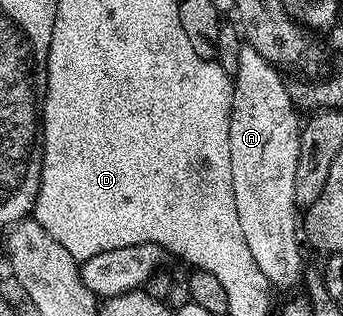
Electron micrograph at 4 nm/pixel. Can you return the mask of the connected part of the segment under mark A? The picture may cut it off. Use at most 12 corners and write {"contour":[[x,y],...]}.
{"contour":[[243,45],[232,76],[232,196],[275,287],[304,278],[299,107]]}

